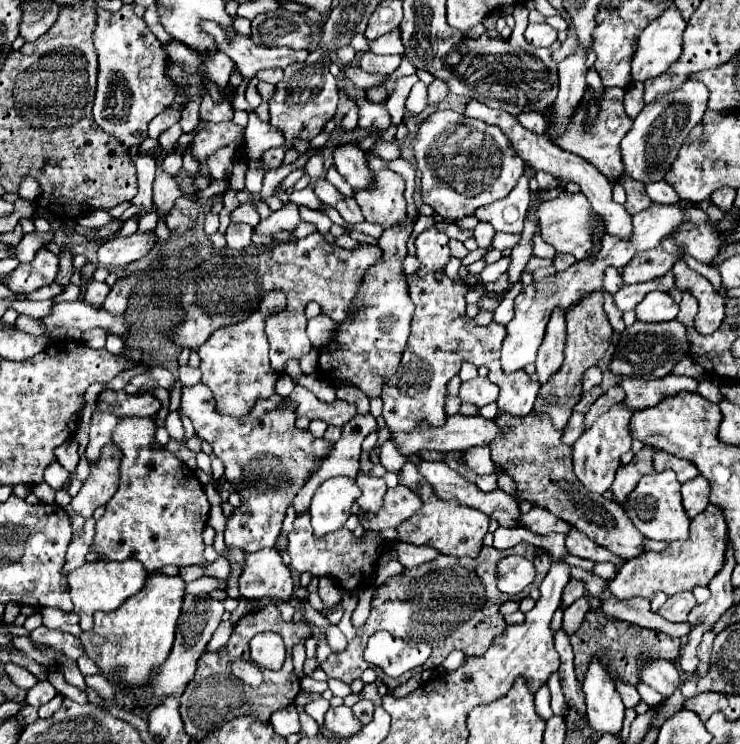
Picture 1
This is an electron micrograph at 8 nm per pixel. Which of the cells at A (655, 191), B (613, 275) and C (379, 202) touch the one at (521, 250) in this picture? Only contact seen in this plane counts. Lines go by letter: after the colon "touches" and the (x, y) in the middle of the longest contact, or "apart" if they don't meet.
A: apart
B: apart
C: apart

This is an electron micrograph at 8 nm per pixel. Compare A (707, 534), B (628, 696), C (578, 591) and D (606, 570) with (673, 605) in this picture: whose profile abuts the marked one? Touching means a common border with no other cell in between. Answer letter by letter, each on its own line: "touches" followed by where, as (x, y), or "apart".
A: touches (679, 592)
B: apart
C: apart
D: apart

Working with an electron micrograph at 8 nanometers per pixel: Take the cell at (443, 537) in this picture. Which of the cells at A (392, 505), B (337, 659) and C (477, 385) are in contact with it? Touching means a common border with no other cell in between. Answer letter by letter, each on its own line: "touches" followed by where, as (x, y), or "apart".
A: touches (418, 498)
B: touches (462, 556)
C: apart

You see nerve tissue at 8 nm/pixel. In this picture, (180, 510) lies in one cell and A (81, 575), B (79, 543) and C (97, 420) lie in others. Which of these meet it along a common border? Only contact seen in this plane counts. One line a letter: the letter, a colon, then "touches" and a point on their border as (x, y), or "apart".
A: touches (128, 558)
B: touches (93, 536)
C: touches (114, 429)

